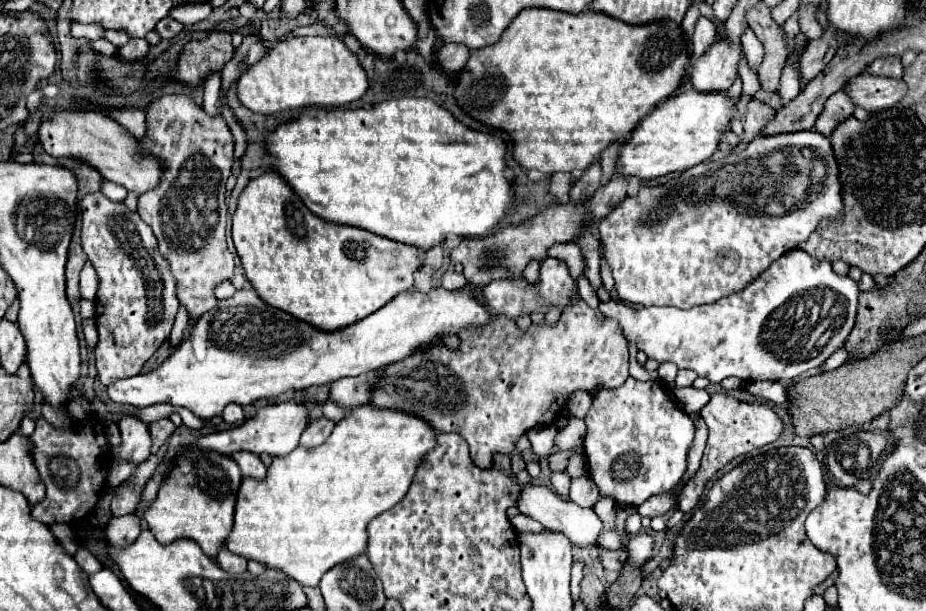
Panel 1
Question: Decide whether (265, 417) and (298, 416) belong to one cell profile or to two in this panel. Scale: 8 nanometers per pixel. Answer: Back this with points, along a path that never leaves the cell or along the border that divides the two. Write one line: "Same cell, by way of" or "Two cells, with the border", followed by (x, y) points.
Same cell, by way of (282, 413)

